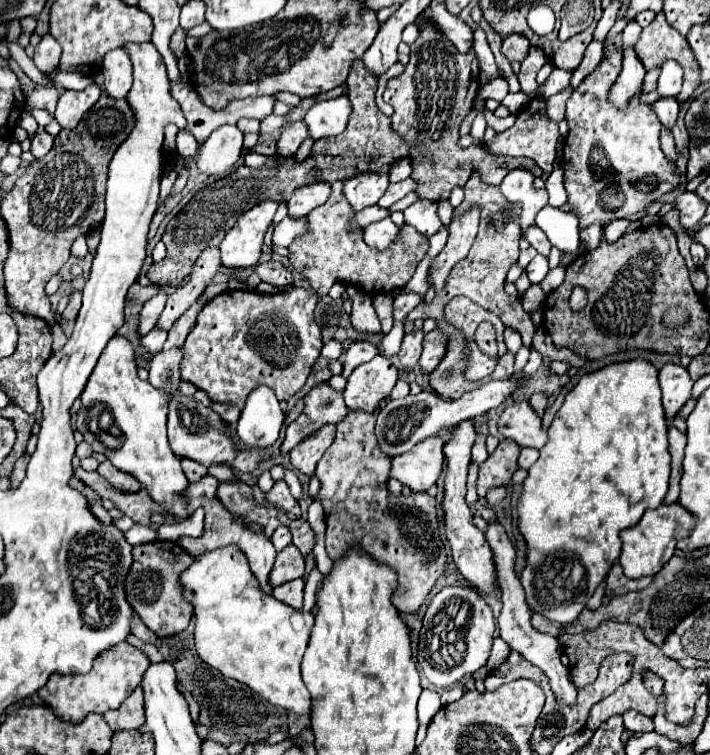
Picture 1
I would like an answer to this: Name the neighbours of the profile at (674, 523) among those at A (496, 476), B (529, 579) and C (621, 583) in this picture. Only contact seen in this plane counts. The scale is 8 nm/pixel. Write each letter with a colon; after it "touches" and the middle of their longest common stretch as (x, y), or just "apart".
A: apart
B: touches (633, 526)
C: touches (629, 576)

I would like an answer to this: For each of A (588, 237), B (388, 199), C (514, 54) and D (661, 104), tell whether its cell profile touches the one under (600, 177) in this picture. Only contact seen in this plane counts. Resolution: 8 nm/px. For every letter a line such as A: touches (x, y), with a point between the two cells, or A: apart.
A: touches (592, 224)
B: apart
C: apart
D: touches (656, 115)

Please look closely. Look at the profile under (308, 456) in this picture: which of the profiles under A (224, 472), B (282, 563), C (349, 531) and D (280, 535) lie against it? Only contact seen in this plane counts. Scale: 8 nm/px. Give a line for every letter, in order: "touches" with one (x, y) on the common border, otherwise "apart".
A: apart
B: apart
C: touches (326, 449)
D: apart

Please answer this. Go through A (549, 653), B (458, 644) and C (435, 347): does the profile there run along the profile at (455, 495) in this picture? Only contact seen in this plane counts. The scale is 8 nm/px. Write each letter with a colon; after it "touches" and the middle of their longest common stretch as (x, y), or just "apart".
A: touches (494, 559)
B: touches (475, 587)
C: apart

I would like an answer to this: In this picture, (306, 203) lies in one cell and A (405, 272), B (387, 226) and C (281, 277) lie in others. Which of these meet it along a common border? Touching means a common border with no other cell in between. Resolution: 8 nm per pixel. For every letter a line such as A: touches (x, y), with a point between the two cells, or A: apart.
A: touches (321, 204)
B: apart
C: apart

